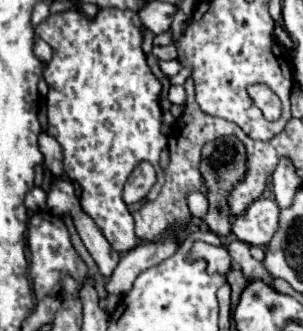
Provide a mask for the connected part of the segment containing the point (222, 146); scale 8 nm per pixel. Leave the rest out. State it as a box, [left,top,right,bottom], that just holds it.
[200,136,248,236]

